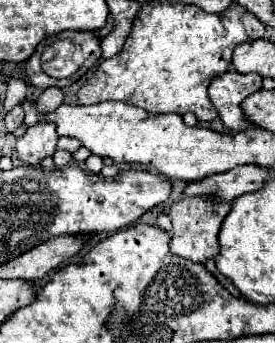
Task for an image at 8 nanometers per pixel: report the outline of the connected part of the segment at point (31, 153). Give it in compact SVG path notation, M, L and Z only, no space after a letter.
M39 121L17 139L17 155L25 165L39 165L43 157L51 157L57 149L57 127L51 121Z

